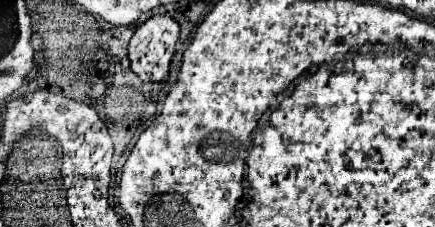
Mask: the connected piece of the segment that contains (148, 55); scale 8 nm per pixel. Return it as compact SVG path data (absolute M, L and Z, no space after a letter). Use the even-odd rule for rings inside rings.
M153 16L143 22L131 42L131 70L145 82L159 82L169 76L169 66L179 40L179 24L171 16Z

